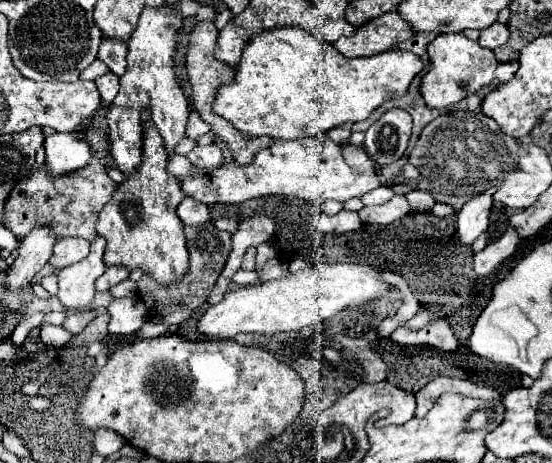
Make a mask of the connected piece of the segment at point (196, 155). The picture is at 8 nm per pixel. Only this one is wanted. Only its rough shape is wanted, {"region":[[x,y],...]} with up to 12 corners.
{"region":[[213,142],[195,146],[187,154],[199,168],[217,168],[223,162],[223,150]]}

